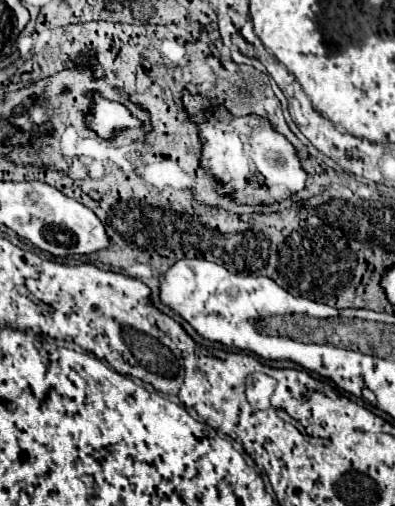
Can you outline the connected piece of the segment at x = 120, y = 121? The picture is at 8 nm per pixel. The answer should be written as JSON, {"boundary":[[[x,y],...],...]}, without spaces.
{"boundary":[[[95,95],[93,101],[93,115],[87,115],[91,129],[99,137],[111,137],[113,129],[125,129],[125,127],[139,127],[139,119],[131,117],[131,113],[121,103],[111,103]]]}

